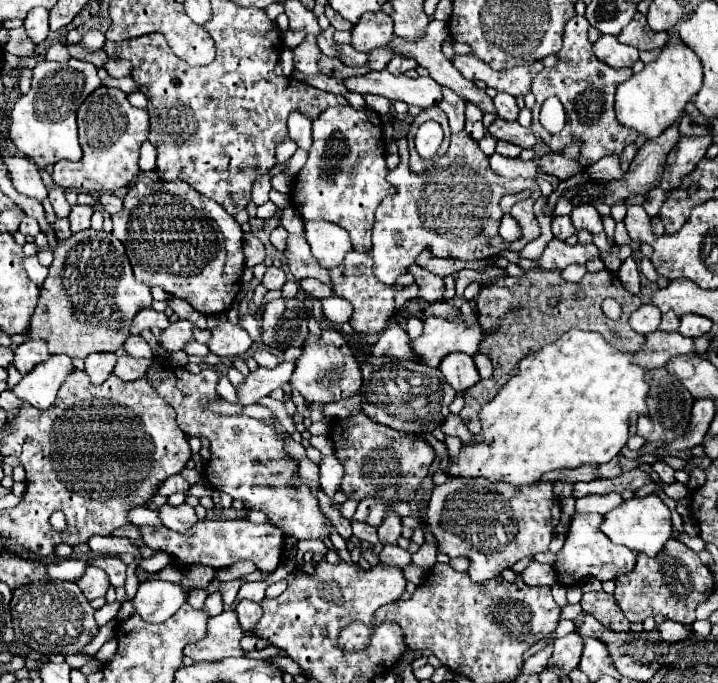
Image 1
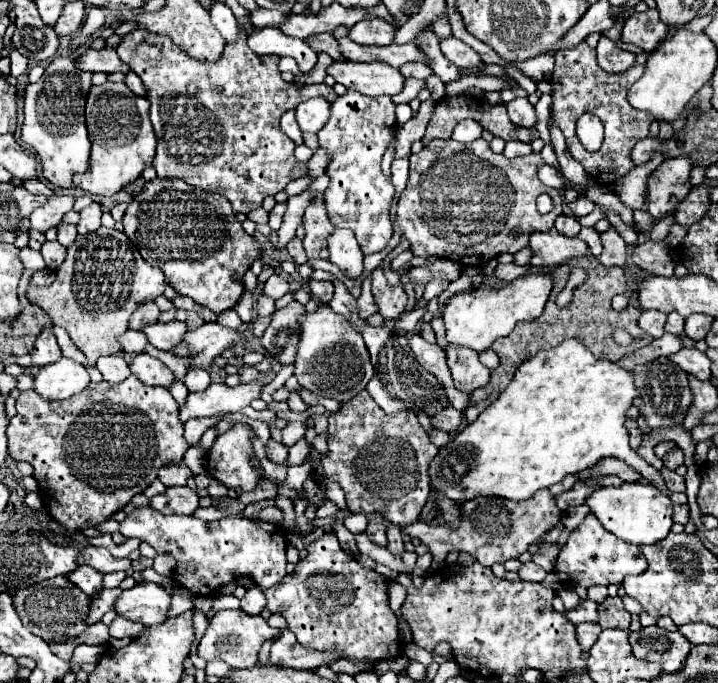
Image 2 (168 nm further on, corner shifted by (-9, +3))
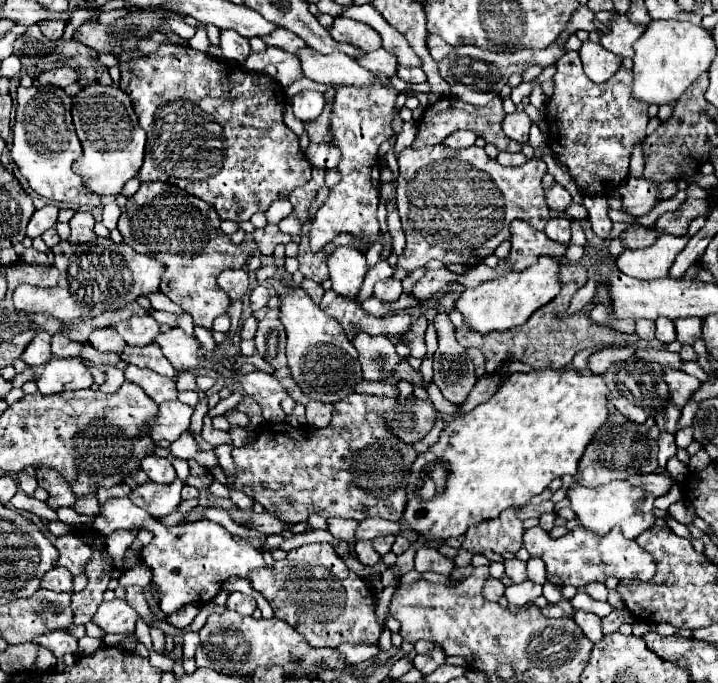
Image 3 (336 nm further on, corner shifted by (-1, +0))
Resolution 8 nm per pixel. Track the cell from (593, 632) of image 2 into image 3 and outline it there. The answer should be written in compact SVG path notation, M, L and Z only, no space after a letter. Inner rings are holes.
M577 611L573 619L575 619L575 623L581 627L583 635L585 635L591 643L597 643L597 641L603 637L603 633L601 633L601 619L599 619L597 615Z

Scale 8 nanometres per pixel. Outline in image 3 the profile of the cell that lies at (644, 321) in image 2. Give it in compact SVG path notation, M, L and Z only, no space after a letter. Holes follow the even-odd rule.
M639 319L635 333L637 333L641 339L655 339L655 321Z

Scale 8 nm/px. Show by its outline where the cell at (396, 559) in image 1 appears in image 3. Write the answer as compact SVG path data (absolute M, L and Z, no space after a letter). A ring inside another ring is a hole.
M387 535L387 537L377 537L377 539L373 539L373 547L375 547L375 551L377 551L379 555L385 555L385 553L391 551L393 541L395 541L395 537L391 537L391 535Z

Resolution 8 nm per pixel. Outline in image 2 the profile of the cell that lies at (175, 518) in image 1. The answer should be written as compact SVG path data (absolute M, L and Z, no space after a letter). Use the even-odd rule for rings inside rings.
M171 486L149 500L149 506L161 514L193 514L199 508L199 496L189 486Z

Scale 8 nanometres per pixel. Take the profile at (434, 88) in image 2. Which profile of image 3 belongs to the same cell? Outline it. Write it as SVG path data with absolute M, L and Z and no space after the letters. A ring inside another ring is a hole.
M385 47L377 49L377 51L371 51L367 53L365 57L359 59L359 63L365 67L365 69L373 69L373 73L381 73L385 75L387 79L391 79L395 75L395 63L397 63L397 57L387 51Z

